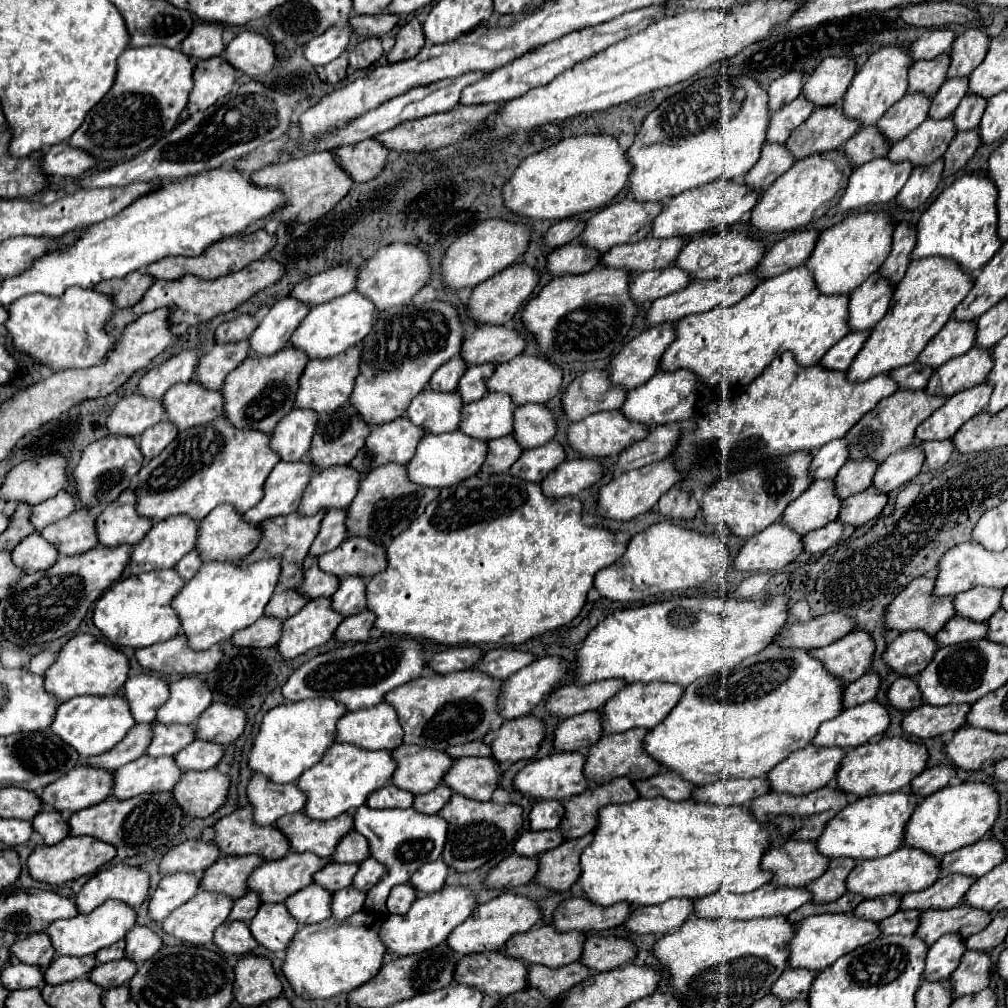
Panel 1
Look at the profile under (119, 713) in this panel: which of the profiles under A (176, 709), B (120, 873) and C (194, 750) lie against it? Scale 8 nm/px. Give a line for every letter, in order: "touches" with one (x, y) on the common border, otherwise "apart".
A: apart
B: apart
C: apart

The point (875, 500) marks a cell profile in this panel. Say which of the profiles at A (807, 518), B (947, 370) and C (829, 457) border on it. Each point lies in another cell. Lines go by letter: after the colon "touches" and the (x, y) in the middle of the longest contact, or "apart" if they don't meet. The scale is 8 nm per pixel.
A: touches (840, 508)
B: apart
C: apart

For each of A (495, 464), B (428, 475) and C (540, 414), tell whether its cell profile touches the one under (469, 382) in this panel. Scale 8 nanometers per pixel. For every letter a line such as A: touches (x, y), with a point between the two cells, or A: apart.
A: apart
B: apart
C: apart

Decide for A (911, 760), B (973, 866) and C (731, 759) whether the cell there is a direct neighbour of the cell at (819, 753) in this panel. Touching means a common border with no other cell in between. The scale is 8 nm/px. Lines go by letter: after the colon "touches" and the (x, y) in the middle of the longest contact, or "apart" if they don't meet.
A: touches (840, 764)
B: apart
C: touches (787, 757)

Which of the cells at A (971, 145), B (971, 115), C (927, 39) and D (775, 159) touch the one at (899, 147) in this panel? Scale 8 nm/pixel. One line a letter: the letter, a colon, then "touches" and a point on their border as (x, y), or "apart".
A: touches (948, 144)
B: touches (954, 124)
C: apart
D: apart

